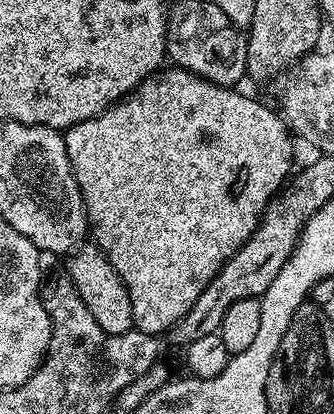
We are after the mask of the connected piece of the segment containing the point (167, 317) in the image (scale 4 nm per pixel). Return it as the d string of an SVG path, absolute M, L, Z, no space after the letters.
M163 68L140 83L138 89L127 94L125 98L118 99L114 105L107 106L96 116L77 122L65 131L68 160L78 182L78 191L82 193L89 233L92 238L94 234L93 241L102 251L108 265L117 272L128 288L128 296L132 300L134 329L140 332L151 336L165 335L172 324L179 322L194 307L196 300L220 272L222 265L252 236L252 232L258 227L258 221L262 219L262 213L283 189L282 181L290 174L290 165L294 162L295 139L285 118L277 109L269 110L264 103L257 102L240 91L238 88L217 86L207 78L201 78L181 68Z

